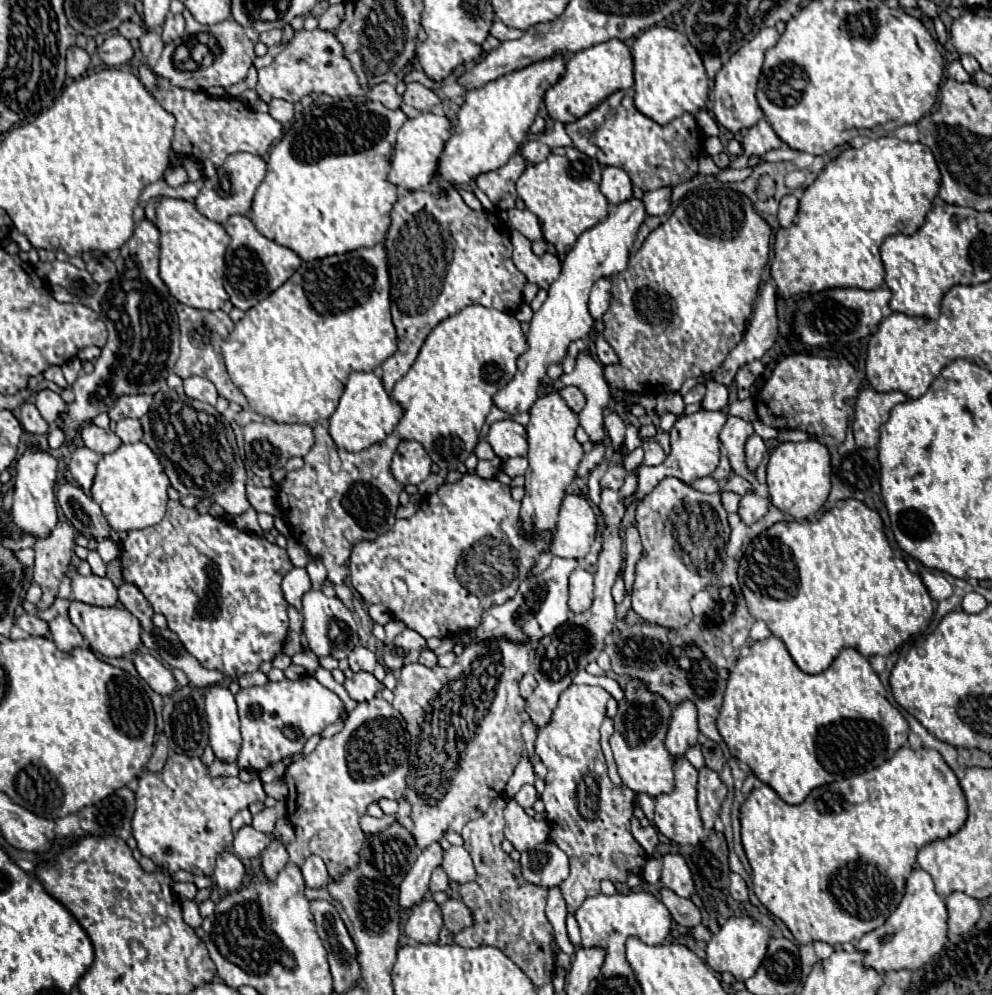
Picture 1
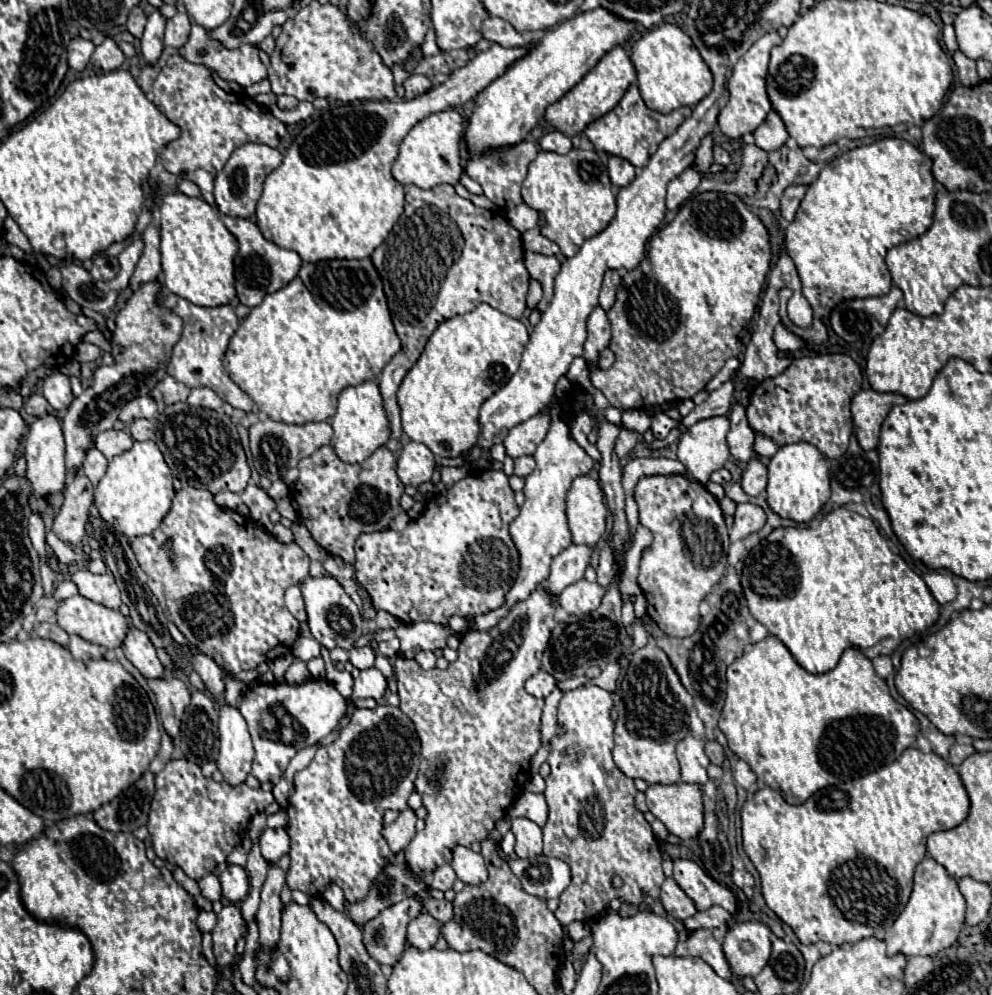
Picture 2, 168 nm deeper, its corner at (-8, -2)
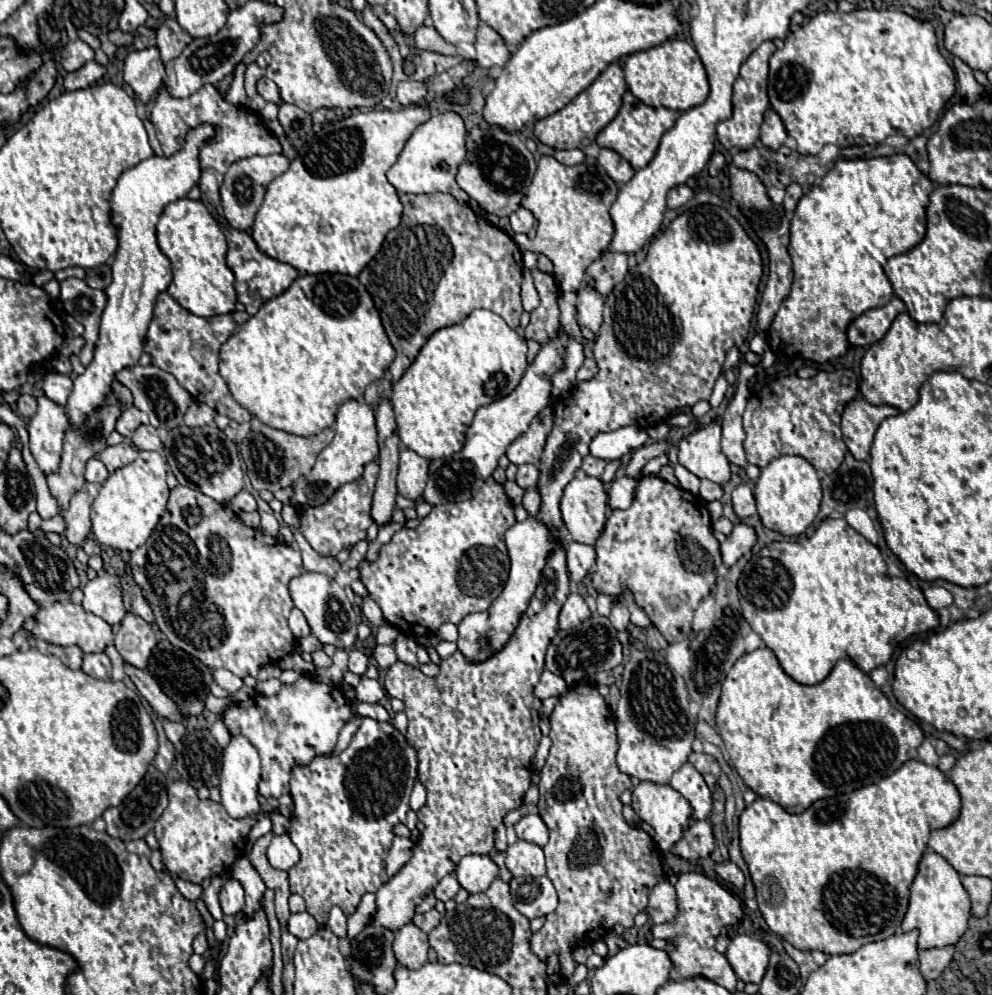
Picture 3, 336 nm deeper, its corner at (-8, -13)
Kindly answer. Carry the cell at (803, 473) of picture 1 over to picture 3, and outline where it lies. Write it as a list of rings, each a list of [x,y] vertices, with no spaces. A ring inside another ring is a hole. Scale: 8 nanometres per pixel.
[[[782,455],[760,471],[760,477],[754,485],[754,499],[764,527],[778,531],[786,537],[800,535],[814,521],[820,509],[822,487],[820,487],[818,473],[806,459]]]

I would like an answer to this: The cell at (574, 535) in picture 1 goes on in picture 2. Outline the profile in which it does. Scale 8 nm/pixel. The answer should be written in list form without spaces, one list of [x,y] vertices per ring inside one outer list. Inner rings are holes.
[[[578,476],[566,496],[566,514],[574,544],[586,544],[594,548],[606,532],[604,494],[598,480],[590,476]]]

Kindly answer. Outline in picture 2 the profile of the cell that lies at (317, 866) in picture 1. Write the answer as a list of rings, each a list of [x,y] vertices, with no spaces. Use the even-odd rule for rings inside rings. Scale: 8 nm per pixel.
[[[330,884],[330,888],[326,888],[326,892],[322,892],[322,898],[336,910],[344,910],[344,892],[342,888],[338,888],[336,884]]]

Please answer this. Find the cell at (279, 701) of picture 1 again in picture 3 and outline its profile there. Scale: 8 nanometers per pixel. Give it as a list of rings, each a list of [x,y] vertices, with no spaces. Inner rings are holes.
[[[300,675],[296,683],[284,683],[282,691],[274,697],[254,695],[246,701],[232,703],[222,717],[230,735],[244,735],[260,753],[260,795],[280,797],[290,791],[290,771],[298,761],[312,761],[316,755],[330,755],[334,751],[338,733],[352,717],[352,709],[338,687],[320,683],[310,675]]]

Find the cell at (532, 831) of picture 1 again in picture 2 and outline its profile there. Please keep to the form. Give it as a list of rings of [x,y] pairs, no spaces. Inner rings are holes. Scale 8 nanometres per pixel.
[[[514,818],[512,828],[516,836],[516,854],[518,858],[534,858],[542,854],[542,828],[528,818]]]

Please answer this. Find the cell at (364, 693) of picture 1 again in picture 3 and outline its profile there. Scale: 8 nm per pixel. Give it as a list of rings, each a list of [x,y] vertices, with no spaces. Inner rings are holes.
[[[362,677],[360,679],[360,685],[356,687],[356,699],[358,701],[364,701],[364,703],[378,703],[384,695],[386,695],[384,693],[384,687],[376,679]]]

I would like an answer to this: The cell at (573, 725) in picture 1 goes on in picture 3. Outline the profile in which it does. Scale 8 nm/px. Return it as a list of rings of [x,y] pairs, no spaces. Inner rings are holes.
[[[576,683],[564,695],[558,697],[558,703],[550,715],[550,755],[546,765],[540,769],[540,799],[538,799],[538,815],[550,829],[550,841],[544,847],[548,879],[554,883],[558,893],[558,907],[550,915],[540,931],[536,931],[530,939],[530,949],[542,961],[548,961],[552,953],[558,955],[560,975],[568,979],[576,961],[572,959],[572,951],[578,947],[586,947],[594,943],[594,937],[604,937],[616,923],[622,927],[632,927],[636,913],[646,909],[648,895],[656,883],[664,879],[660,851],[650,835],[646,835],[640,827],[632,827],[622,817],[622,791],[630,789],[630,777],[622,773],[616,765],[618,737],[614,725],[614,713],[606,705],[604,697],[598,693],[592,683]]]

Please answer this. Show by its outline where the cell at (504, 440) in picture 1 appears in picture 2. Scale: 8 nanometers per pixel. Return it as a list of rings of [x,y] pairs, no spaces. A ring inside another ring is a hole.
[[[536,414],[530,420],[526,420],[526,422],[514,426],[512,430],[508,430],[508,434],[504,436],[506,454],[510,458],[534,454],[536,446],[544,440],[544,436],[548,432],[548,424],[550,424],[548,414]]]

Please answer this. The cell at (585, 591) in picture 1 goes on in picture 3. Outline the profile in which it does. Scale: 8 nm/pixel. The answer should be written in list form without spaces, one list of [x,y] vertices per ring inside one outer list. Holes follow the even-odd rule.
[[[572,591],[566,599],[566,603],[562,605],[562,611],[558,617],[558,627],[560,629],[574,629],[586,619],[590,619],[590,609],[588,609],[584,597],[580,593]]]

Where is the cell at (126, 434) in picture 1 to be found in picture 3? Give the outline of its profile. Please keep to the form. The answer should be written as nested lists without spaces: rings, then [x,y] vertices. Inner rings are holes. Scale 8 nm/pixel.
[[[142,425],[134,431],[132,443],[138,449],[146,449],[146,451],[158,451],[160,449],[160,439],[158,439],[158,431],[152,425]]]

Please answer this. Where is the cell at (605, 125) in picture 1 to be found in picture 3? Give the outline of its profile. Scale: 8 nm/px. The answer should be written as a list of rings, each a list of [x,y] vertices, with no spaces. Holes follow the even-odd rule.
[[[626,91],[618,115],[598,133],[596,143],[600,147],[614,149],[616,153],[620,153],[634,169],[642,169],[646,167],[646,163],[650,163],[650,159],[658,149],[660,137],[676,123],[676,119],[678,119],[676,111],[666,107],[648,107],[640,99],[636,99],[630,91]]]

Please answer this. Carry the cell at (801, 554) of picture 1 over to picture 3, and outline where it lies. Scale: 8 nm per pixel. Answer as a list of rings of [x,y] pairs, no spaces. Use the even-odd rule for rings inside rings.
[[[844,517],[820,521],[816,533],[802,543],[774,541],[766,545],[746,563],[738,591],[744,619],[778,657],[786,675],[802,685],[824,681],[840,659],[850,659],[858,669],[870,673],[890,661],[894,641],[898,645],[910,635],[938,627],[938,613],[930,609],[922,591],[902,577],[890,577],[878,547],[856,533]]]

